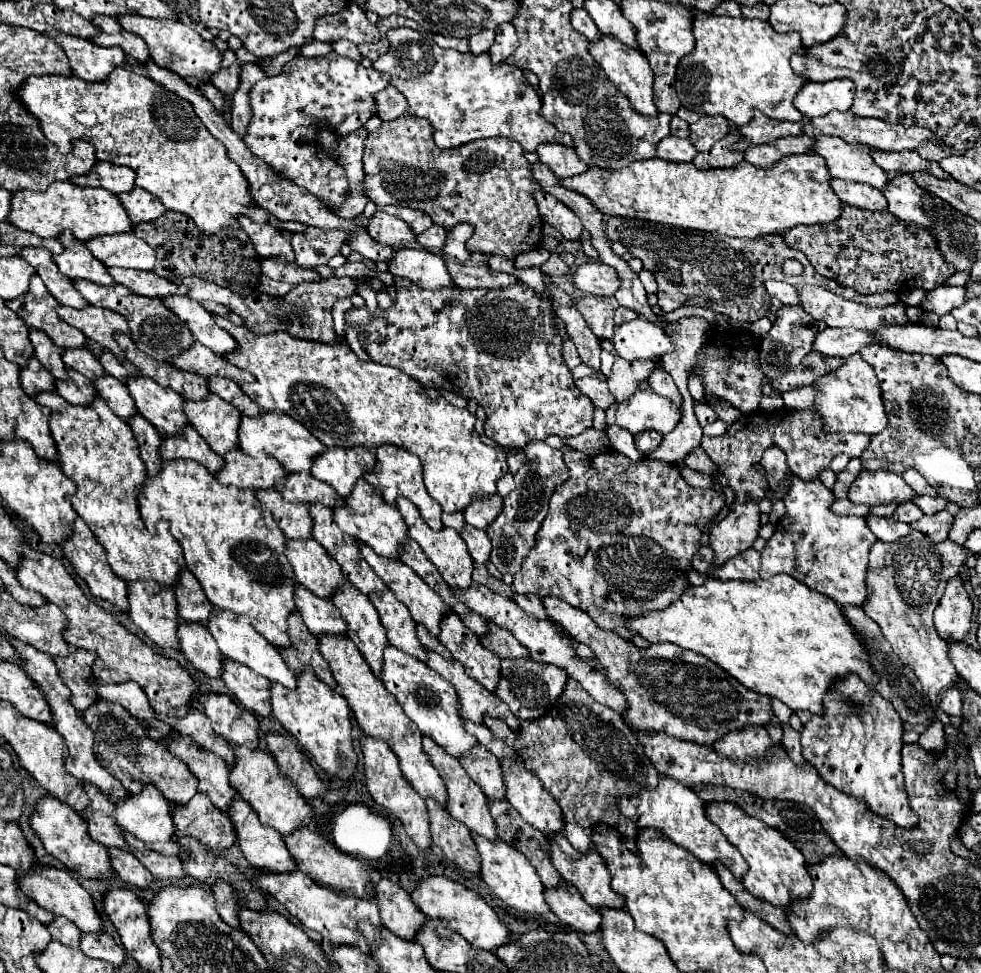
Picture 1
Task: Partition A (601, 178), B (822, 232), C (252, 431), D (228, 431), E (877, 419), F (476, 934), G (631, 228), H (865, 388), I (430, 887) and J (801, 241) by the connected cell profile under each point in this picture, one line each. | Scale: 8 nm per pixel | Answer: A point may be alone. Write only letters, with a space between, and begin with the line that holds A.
A
B J
C
D
E H
F I
G

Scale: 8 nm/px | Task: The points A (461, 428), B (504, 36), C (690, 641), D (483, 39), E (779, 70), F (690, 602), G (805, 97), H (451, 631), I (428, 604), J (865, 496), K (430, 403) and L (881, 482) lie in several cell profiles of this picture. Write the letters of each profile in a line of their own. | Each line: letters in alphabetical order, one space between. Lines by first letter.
A K
B
C F
D
E
G
H
I
J L

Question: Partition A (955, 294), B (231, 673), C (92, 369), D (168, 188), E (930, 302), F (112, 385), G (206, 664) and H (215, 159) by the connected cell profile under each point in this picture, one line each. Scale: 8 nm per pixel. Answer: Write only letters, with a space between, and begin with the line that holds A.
A E
B
C
D H
F
G

